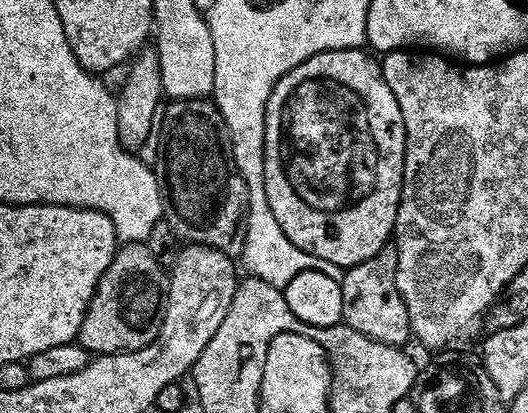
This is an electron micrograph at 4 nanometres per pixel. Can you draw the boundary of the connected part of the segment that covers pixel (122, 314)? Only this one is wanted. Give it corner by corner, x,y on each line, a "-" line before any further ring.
129,243
121,246
117,250
114,261
110,265
110,269
106,269
106,273
102,277
102,281
96,290
96,296
90,301
90,309
86,313
86,321
82,321
82,329
78,340
79,346
85,347
93,356
114,355
125,351
141,351
146,349
150,344
157,342
160,337
160,330
164,324
164,310
168,307
168,292
166,288
169,286
170,279
166,274
165,268
158,265
158,261
154,261
154,253
150,253
150,249
143,243

